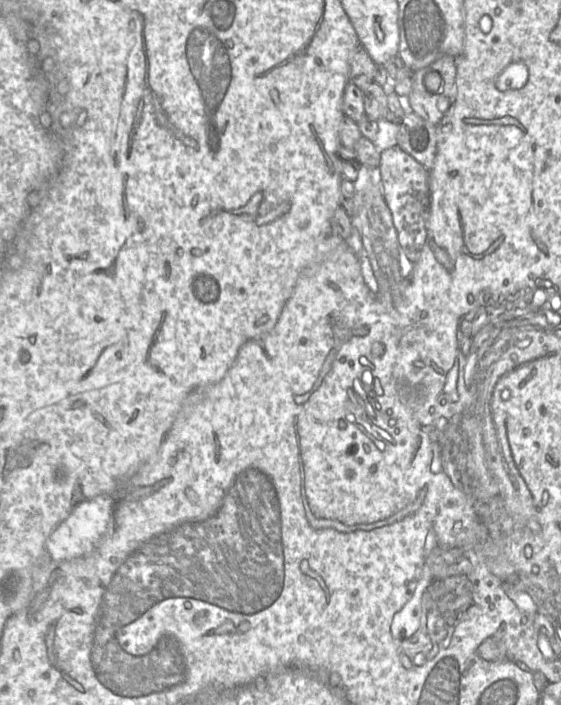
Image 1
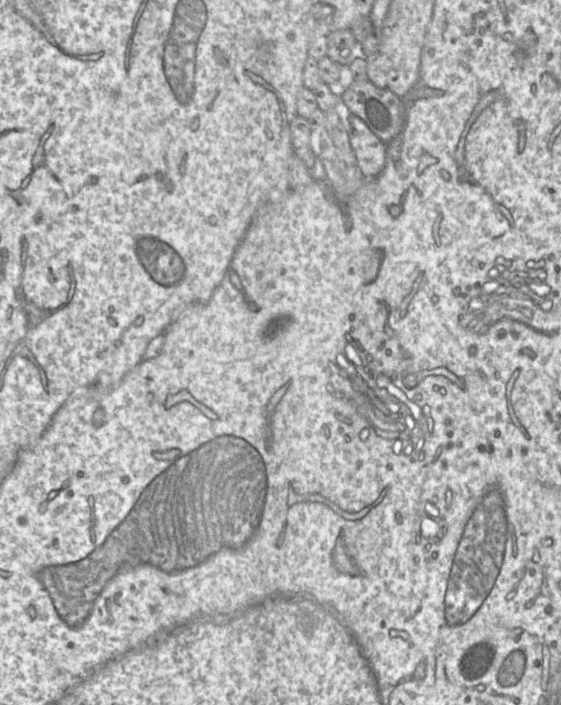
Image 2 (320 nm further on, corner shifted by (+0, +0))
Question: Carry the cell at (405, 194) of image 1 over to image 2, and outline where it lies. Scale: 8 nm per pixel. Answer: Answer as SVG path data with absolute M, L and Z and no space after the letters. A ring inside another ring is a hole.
M349 114L350 144L364 179L377 177L386 163L386 144L357 116Z

